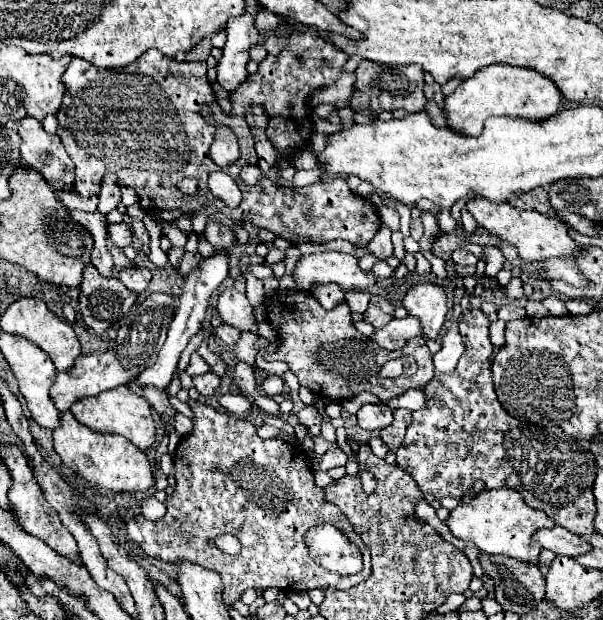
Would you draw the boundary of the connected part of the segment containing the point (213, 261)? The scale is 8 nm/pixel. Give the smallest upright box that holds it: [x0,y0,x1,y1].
[137,250,229,388]

